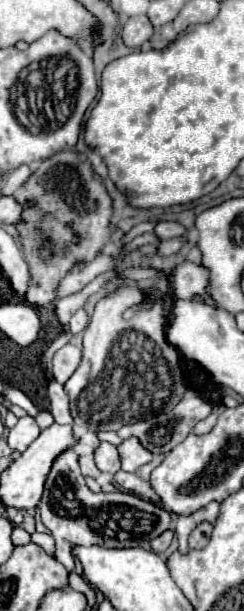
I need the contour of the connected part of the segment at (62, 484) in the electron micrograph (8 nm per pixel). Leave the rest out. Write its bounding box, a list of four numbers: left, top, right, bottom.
[38,451,172,571]

